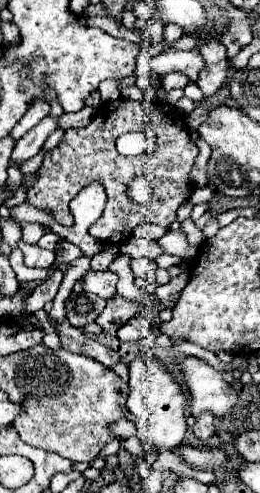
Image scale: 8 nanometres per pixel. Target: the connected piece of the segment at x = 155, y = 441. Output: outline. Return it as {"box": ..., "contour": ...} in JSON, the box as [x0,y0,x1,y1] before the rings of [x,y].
{"box":[126,357,188,453],"contour":[[[136,357],[130,363],[130,395],[126,401],[128,411],[136,417],[138,425],[138,437],[142,439],[144,453],[152,447],[156,449],[174,449],[184,441],[184,435],[188,431],[186,425],[186,409],[188,409],[188,397],[182,391],[182,387],[176,383],[174,375],[166,369],[162,361],[156,357]]]}

